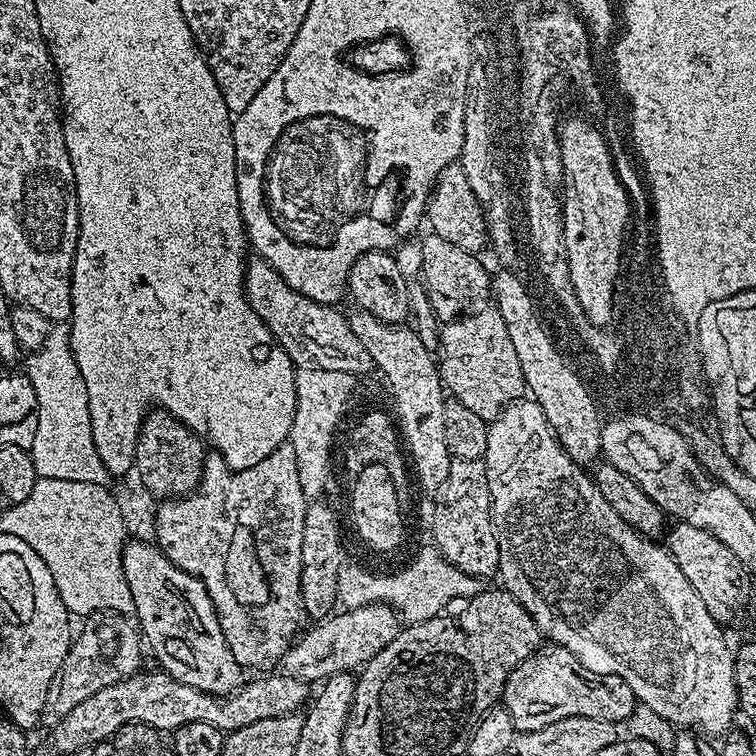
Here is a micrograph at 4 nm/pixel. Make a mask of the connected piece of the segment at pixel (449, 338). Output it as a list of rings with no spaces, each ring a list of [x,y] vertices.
[[[494,306],[481,307],[439,329],[438,367],[447,395],[489,422],[498,419],[512,401],[526,392],[522,362],[518,362],[510,330],[506,330],[506,322]]]

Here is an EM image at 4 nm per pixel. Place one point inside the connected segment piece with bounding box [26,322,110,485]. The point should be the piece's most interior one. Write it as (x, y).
(63, 447)

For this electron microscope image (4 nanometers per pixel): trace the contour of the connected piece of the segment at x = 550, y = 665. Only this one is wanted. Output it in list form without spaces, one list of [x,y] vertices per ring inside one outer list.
[[[551,642],[545,643],[537,648],[530,658],[525,660],[512,671],[504,683],[504,694],[502,697],[502,707],[514,718],[514,726],[517,733],[529,732],[530,730],[542,730],[542,726],[550,726],[550,722],[562,722],[562,718],[571,716],[581,716],[582,718],[602,718],[606,722],[617,726],[623,725],[623,720],[628,720],[632,716],[632,711],[638,708],[638,701],[634,690],[622,682],[622,678],[617,676],[603,676],[594,674],[582,666],[570,650]]]

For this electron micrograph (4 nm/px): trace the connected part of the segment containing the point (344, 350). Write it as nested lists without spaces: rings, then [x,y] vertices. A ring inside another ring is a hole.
[[[254,258],[247,263],[244,292],[251,308],[266,322],[297,369],[342,370],[357,378],[363,377],[363,372],[373,371],[373,359],[350,329],[347,317],[333,305],[314,302],[298,293],[266,261]]]

